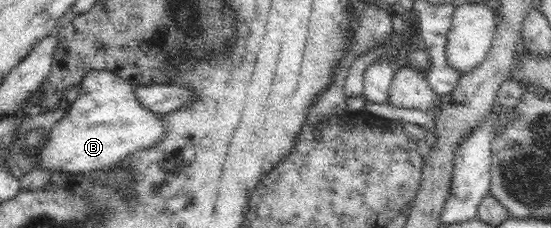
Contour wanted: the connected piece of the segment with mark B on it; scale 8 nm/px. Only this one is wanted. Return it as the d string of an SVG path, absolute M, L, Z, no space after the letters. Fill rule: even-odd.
M89 72L83 78L83 82L79 82L79 90L77 100L70 103L67 116L53 126L51 134L44 140L39 160L37 160L41 166L50 169L52 172L67 171L70 174L89 172L94 169L107 169L119 164L127 156L135 154L139 150L149 150L155 144L165 140L169 127L167 127L163 115L147 109L139 101L135 87L129 81L117 76L116 73Z

